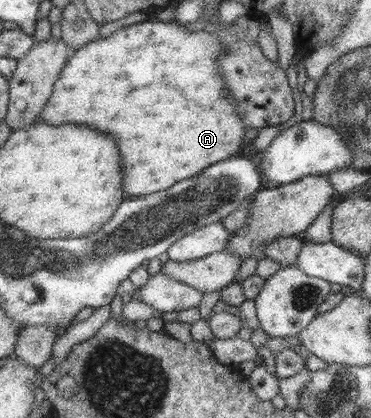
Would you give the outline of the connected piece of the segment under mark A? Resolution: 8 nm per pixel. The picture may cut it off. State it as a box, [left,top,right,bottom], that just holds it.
[40,18,248,196]

